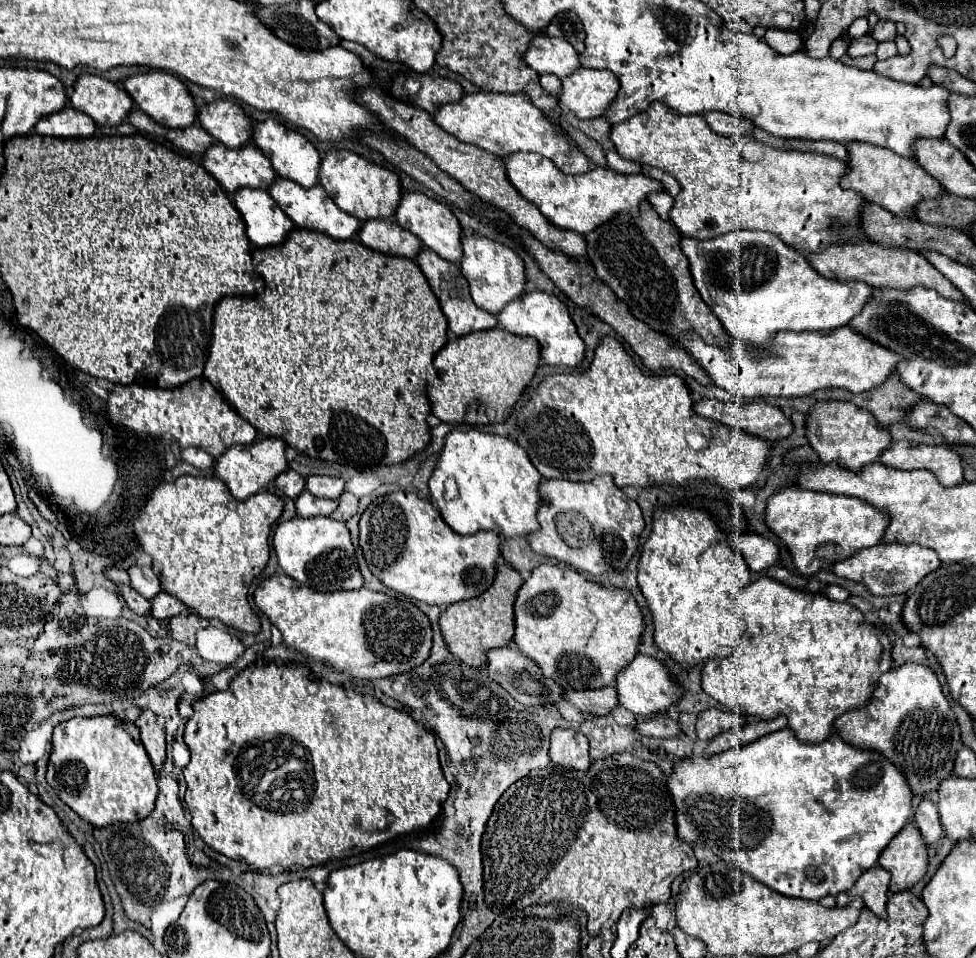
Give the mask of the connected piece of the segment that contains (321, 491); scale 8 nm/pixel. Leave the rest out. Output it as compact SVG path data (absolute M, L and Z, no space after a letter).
M309 475L305 479L305 489L323 499L339 499L341 493L345 491L345 483L343 483L343 479L335 479L335 477Z

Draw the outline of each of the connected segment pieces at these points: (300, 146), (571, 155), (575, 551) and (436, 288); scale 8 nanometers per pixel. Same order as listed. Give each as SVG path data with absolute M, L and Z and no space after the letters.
M265 119L263 123L255 123L255 145L265 153L265 157L273 163L273 169L277 171L277 175L291 179L295 183L299 183L301 187L315 187L317 185L317 169L321 167L321 157L315 149L315 145L301 135L299 131L283 125L281 121L275 119Z
M473 93L465 95L459 103L443 105L435 123L441 125L447 133L457 137L463 143L471 143L487 153L505 157L511 153L539 153L551 159L563 173L585 173L591 171L589 157L569 139L569 135L553 123L541 109L531 105L531 101L523 93Z
M601 475L589 483L571 483L563 479L543 479L539 485L541 495L541 509L537 513L537 519L541 523L541 531L531 533L527 537L531 549L545 557L555 557L557 561L563 561L575 569L587 571L591 575L605 575L627 569L627 563L631 561L633 553L639 545L639 535L645 527L641 509L637 501L629 499L619 487L615 487L613 479L609 475Z
M423 249L417 259L415 259L421 267L421 271L425 273L433 293L437 295L439 303L441 303L441 309L445 313L445 317L449 319L449 331L453 331L457 337L463 337L463 335L469 335L469 333L475 333L475 331L489 331L489 329L495 329L497 325L497 319L483 311L483 309L477 309L471 295L469 295L469 285L465 283L465 277L461 275L461 269L455 265L455 263L449 263L445 259L441 259L437 253L433 253L431 249Z

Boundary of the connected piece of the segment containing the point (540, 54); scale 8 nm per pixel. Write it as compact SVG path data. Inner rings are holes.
M537 35L525 53L525 63L537 73L551 73L563 79L565 75L581 69L579 53L575 47L557 37Z

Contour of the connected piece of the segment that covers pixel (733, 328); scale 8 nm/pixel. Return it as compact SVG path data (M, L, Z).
M731 231L707 241L681 237L681 251L689 259L693 283L701 299L717 315L729 335L751 345L769 345L779 331L819 331L845 327L873 299L873 287L865 283L839 283L819 275L803 253L763 231Z

